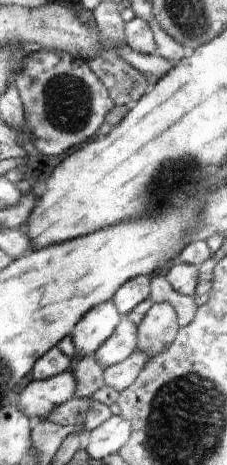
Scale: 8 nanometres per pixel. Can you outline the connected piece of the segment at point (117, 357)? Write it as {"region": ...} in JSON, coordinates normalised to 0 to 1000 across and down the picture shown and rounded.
{"region":[[[555,675],[537,677],[524,699],[502,716],[423,753],[414,766],[454,791],[542,778],[599,753],[604,699],[559,688]]]}

